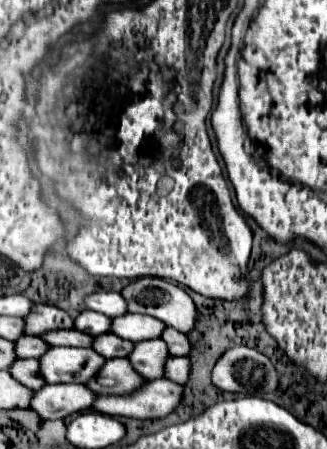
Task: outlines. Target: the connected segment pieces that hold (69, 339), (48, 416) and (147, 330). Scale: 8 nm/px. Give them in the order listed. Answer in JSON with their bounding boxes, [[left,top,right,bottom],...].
[[45,330,93,348],[31,384,97,420],[111,314,165,344]]

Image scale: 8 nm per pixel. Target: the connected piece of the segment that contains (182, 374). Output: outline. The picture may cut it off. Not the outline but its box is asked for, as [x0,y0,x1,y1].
[165,358,191,384]

